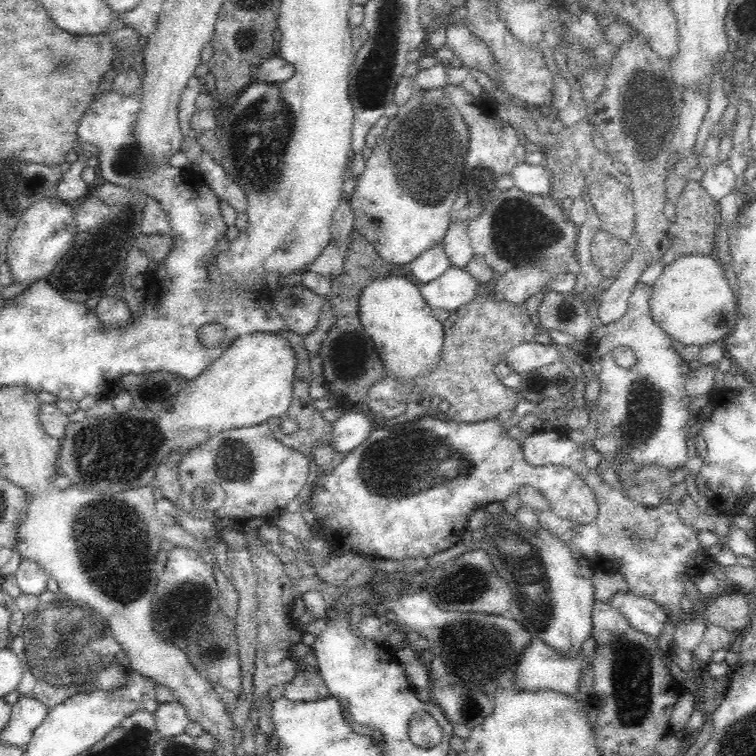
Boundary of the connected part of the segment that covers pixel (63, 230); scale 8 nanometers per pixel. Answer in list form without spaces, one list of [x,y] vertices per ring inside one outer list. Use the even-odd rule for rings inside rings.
[[[44,198],[42,202],[34,202],[24,216],[18,220],[10,244],[8,244],[8,266],[14,282],[24,284],[36,284],[42,278],[50,276],[58,262],[68,254],[68,250],[74,244],[74,238],[78,234],[74,208],[64,204],[58,198]]]

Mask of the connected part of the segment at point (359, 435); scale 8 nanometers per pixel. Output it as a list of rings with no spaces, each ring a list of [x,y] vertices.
[[[350,410],[344,416],[340,416],[334,424],[332,424],[332,440],[330,446],[338,452],[338,454],[348,454],[354,448],[358,448],[362,442],[366,442],[368,434],[374,430],[374,422],[370,416]]]

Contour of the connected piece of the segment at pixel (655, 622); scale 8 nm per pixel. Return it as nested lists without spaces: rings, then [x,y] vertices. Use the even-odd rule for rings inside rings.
[[[630,590],[618,592],[610,598],[610,606],[622,614],[622,618],[638,632],[650,636],[650,638],[660,638],[664,624],[668,622],[668,612],[656,604],[650,598],[642,598],[632,594]]]

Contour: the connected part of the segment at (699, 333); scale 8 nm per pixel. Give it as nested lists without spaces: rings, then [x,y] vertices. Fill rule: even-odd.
[[[690,254],[676,258],[652,284],[652,294],[648,298],[652,320],[664,334],[668,334],[668,338],[686,346],[722,342],[734,332],[740,318],[738,302],[724,274],[720,260],[714,256]]]

